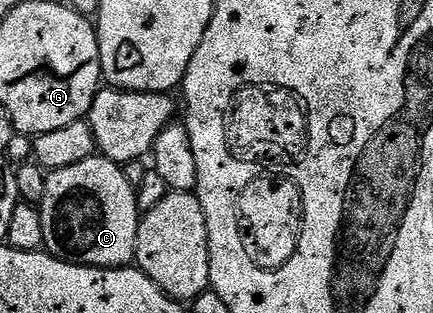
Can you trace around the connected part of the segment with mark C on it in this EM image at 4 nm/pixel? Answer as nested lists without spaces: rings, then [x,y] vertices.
[[[96,153],[90,159],[77,161],[77,165],[69,165],[69,169],[50,172],[46,178],[44,197],[38,204],[38,209],[41,213],[41,229],[45,229],[43,246],[48,255],[86,267],[126,267],[135,263],[141,212],[135,196],[137,189],[125,179],[120,164]]]

